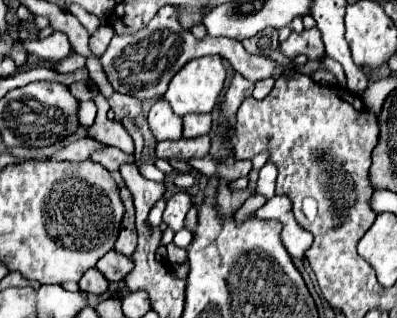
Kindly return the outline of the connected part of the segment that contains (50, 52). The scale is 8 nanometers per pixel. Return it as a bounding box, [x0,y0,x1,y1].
[18,31,72,63]

